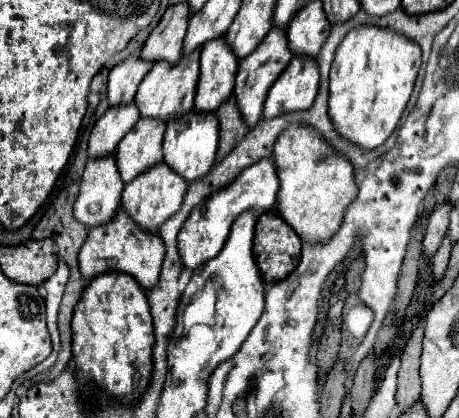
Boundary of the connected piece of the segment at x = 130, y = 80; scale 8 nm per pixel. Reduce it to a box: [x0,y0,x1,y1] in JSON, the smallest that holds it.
[108,56,154,108]

